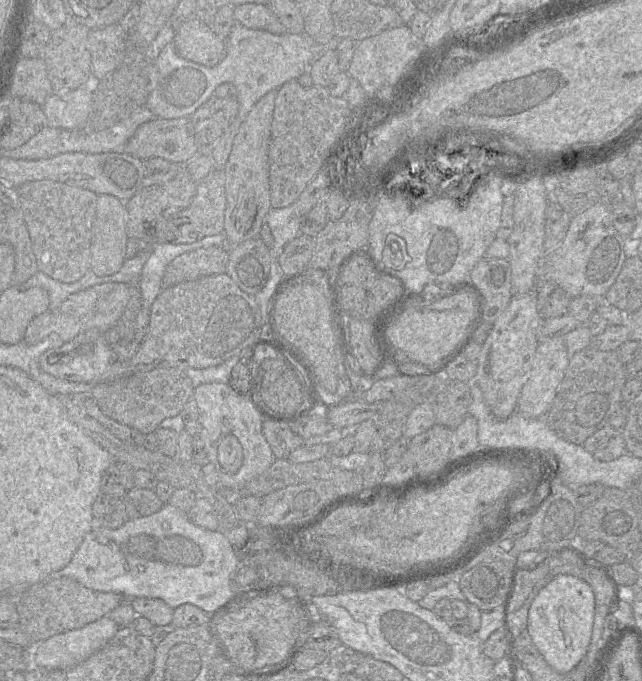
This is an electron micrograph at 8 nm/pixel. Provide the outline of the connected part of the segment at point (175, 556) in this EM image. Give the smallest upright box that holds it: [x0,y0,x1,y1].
[49,503,250,613]

